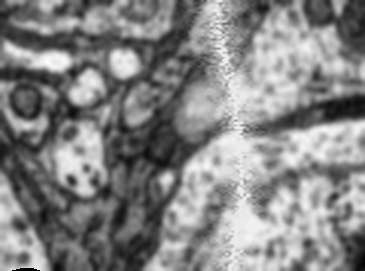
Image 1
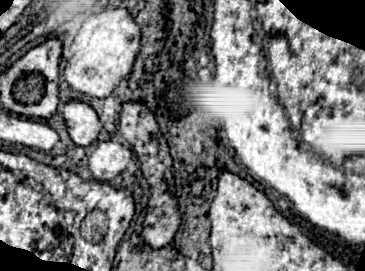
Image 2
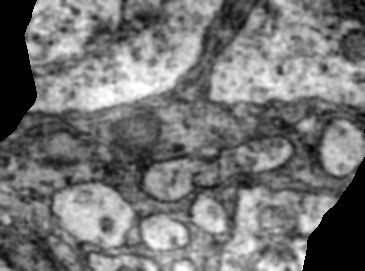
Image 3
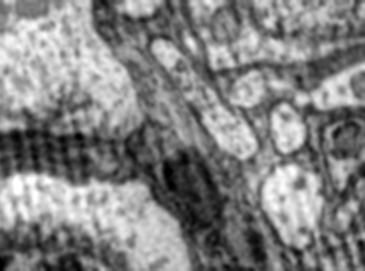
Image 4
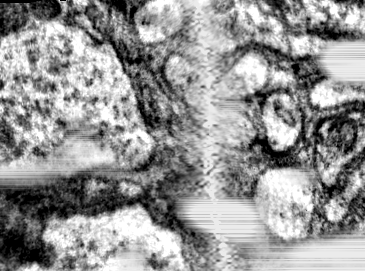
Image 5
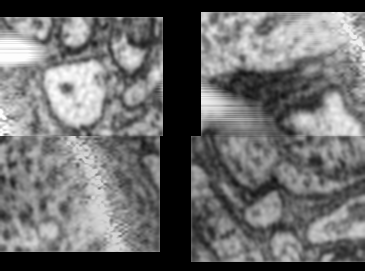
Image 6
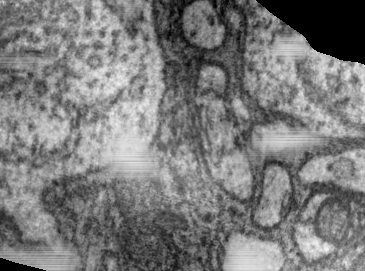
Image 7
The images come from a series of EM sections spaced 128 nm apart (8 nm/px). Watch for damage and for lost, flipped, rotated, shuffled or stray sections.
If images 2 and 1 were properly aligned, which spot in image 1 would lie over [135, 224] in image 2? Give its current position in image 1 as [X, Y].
[176, 22]

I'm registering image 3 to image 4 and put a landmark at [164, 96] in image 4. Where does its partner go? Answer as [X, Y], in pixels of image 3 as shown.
[219, 132]

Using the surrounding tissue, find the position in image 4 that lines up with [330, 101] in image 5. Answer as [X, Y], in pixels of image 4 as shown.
[334, 116]

